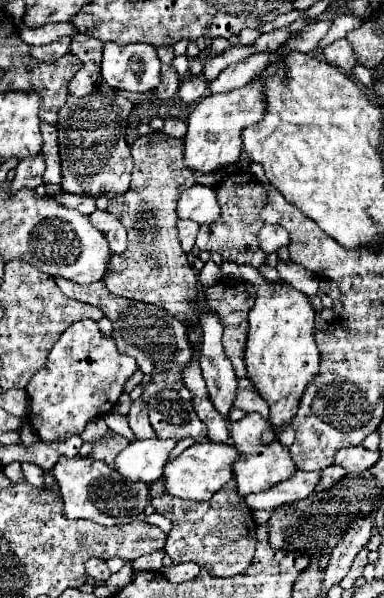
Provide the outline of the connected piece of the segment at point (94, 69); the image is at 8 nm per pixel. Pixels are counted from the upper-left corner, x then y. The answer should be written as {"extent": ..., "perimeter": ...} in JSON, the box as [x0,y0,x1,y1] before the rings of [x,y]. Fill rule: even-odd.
{"extent":[58,36,132,196],"perimeter":[[[72,36],[70,52],[80,58],[82,68],[68,84],[68,100],[58,112],[58,146],[62,164],[62,186],[72,192],[72,174],[96,174],[94,180],[100,184],[102,194],[120,196],[130,186],[132,156],[126,144],[126,126],[132,112],[132,102],[118,96],[102,78],[102,42],[88,36]]]}

